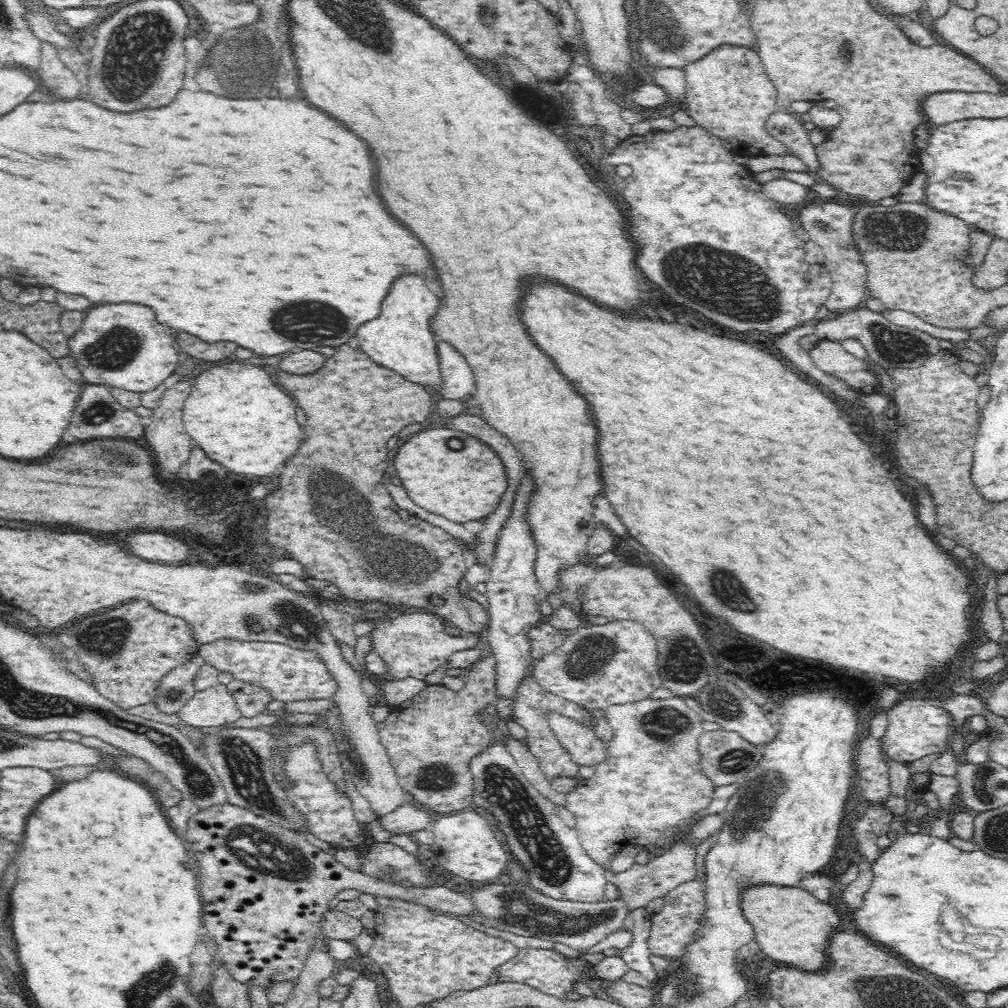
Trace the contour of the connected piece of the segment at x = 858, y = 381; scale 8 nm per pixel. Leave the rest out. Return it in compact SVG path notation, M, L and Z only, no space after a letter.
M818 339L807 355L821 371L843 380L852 389L864 393L878 390L879 377L868 370L864 357L847 352L838 341Z

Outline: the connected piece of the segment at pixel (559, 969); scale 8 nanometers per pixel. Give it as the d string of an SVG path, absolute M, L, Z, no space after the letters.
M528 947L520 949L516 956L499 966L495 978L526 983L550 995L568 997L575 994L572 984L580 981L580 974L588 970L593 970L592 965L580 959L568 958L556 950Z

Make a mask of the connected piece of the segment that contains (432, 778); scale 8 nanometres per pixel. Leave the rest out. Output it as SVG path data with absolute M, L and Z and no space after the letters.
M420 690L416 696L403 705L393 707L383 722L376 723L380 744L383 746L389 764L394 768L399 783L408 794L425 808L434 812L449 813L472 808L474 792L473 774L469 764L475 756L482 754L492 742L492 735L486 729L481 714L483 709L470 710L468 706L458 706L454 694L448 692L448 702L440 704L436 710L436 698L428 698L426 690Z

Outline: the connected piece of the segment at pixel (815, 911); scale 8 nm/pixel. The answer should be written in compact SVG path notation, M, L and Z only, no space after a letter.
M762 884L760 888L752 888L752 892L750 890L744 890L744 892L748 892L748 896L744 896L740 907L744 917L747 918L756 932L756 940L766 956L770 956L778 962L790 964L798 970L806 970L806 972L816 972L816 970L826 966L828 956L824 960L824 950L828 948L832 930L838 926L838 920L840 920L830 904L820 902L818 898L814 898L812 894L808 894L806 890L800 890L800 888L782 888L782 886Z

